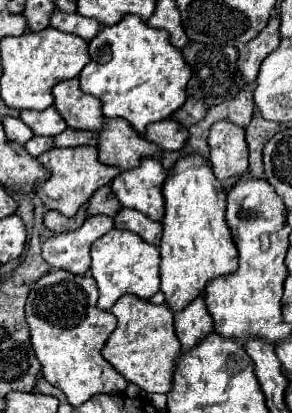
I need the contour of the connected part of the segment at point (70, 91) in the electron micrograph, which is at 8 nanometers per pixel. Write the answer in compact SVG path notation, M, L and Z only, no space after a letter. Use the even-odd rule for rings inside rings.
M78 78L62 80L52 88L54 108L76 130L100 130L104 124L102 104L78 86Z

